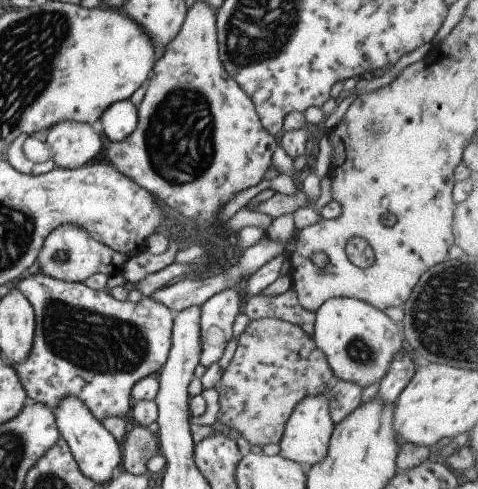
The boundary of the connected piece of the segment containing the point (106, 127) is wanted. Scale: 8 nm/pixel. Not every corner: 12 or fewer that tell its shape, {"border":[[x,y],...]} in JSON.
{"border":[[130,100],[108,106],[99,130],[112,143],[124,141],[138,125]]}

